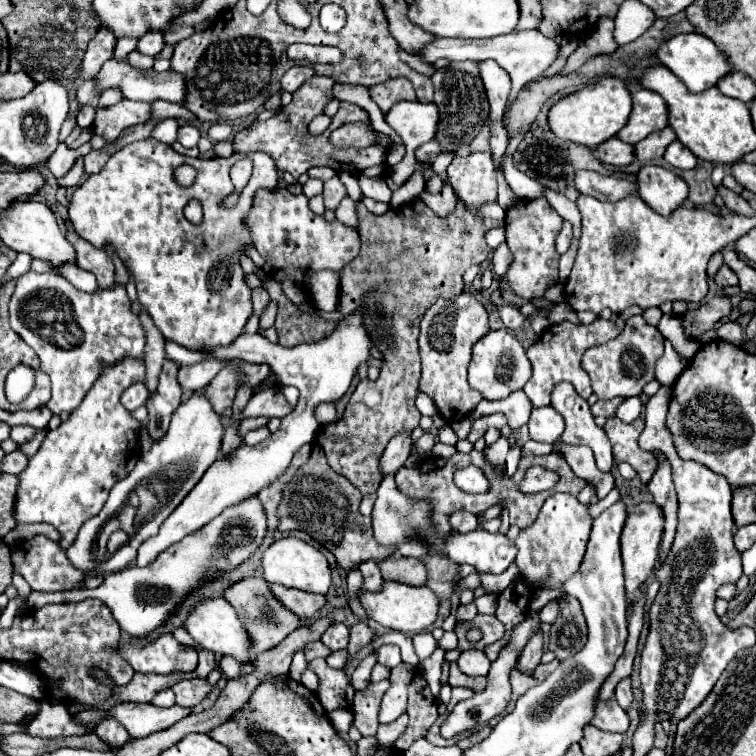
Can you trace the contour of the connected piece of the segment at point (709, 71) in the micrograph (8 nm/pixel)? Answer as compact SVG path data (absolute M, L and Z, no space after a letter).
M676 34L674 38L670 38L668 42L664 42L660 46L658 58L692 92L704 92L704 90L716 86L724 76L728 76L728 72L734 70L732 64L728 62L728 58L724 58L724 54L720 52L720 48L716 48L716 44L702 34Z

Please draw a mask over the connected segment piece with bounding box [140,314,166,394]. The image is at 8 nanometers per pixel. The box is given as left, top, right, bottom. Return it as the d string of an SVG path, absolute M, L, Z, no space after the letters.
M140 314L140 322L146 330L146 378L144 378L144 384L146 388L150 390L150 394L156 392L156 382L158 382L158 374L160 374L160 368L162 368L162 362L166 358L166 352L164 352L164 336L162 332L154 326L152 318L148 314Z

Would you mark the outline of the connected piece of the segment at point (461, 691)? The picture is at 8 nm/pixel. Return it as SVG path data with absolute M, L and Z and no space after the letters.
M452 688L452 698L450 698L450 702L448 702L446 712L450 714L452 708L454 708L458 702L469 699L470 696L472 696L472 690L470 690L470 688Z

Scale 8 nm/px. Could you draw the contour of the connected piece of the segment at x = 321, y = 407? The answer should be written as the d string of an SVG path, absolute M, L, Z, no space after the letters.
M318 404L316 410L314 410L314 416L316 416L320 426L326 426L326 424L332 424L332 422L338 420L334 404Z

